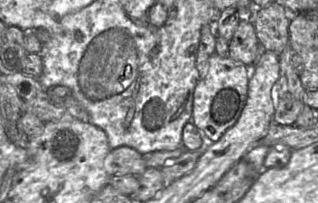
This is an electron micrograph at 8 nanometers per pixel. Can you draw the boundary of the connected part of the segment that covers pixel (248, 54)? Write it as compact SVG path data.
M239 20L229 42L228 56L246 66L254 64L259 58L259 40L251 20Z

